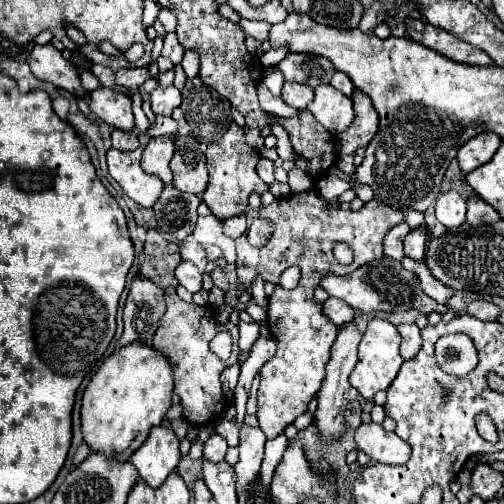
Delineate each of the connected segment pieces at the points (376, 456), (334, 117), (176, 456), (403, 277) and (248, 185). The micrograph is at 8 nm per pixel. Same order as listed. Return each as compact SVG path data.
M376 423L360 425L356 429L356 447L370 459L386 465L404 465L410 457L410 445Z
M320 85L314 89L314 99L306 107L318 123L322 123L330 133L342 133L352 125L354 109L352 99L334 89L332 85Z
M170 427L152 429L148 441L130 457L130 463L138 469L140 477L152 487L158 489L164 479L176 469L180 461L180 441Z
M384 257L378 261L372 261L368 265L362 265L360 269L352 271L350 275L328 275L320 281L320 287L324 287L332 297L342 299L344 303L348 303L352 309L360 311L360 313L372 313L372 311L390 311L390 313L404 313L410 309L418 309L424 315L430 315L435 311L444 314L447 311L445 305L440 305L434 299L430 299L422 287L420 281L414 273L406 271L398 261Z
M232 123L230 129L220 139L220 145L210 145L206 149L206 167L208 167L208 187L202 195L202 201L208 205L214 217L220 221L242 215L248 211L248 195L252 191L268 191L268 185L258 177L256 163L260 159L260 153L250 147L244 139L242 129Z

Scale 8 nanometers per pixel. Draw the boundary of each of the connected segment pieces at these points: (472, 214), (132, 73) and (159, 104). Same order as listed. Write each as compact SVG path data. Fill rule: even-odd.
M468 197L468 213L466 213L466 221L470 225L478 225L478 223L494 223L500 217L496 215L496 209L492 209L492 205L488 205L482 199L472 199Z
M147 67L142 68L124 68L120 69L115 74L115 82L118 85L129 87L135 90L149 79L149 70Z
M170 85L170 87L156 87L152 93L152 111L156 115L172 115L172 111L182 103L180 91Z

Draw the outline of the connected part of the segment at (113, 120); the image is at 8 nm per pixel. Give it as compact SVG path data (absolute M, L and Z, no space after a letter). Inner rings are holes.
M100 87L90 93L90 111L100 121L104 121L116 129L122 129L122 131L134 129L132 99L128 95Z

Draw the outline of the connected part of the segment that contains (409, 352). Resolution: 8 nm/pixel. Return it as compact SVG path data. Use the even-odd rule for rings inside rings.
M402 323L402 325L398 325L398 331L402 335L400 355L402 355L402 359L412 359L420 351L420 345L422 345L420 329L414 323Z

